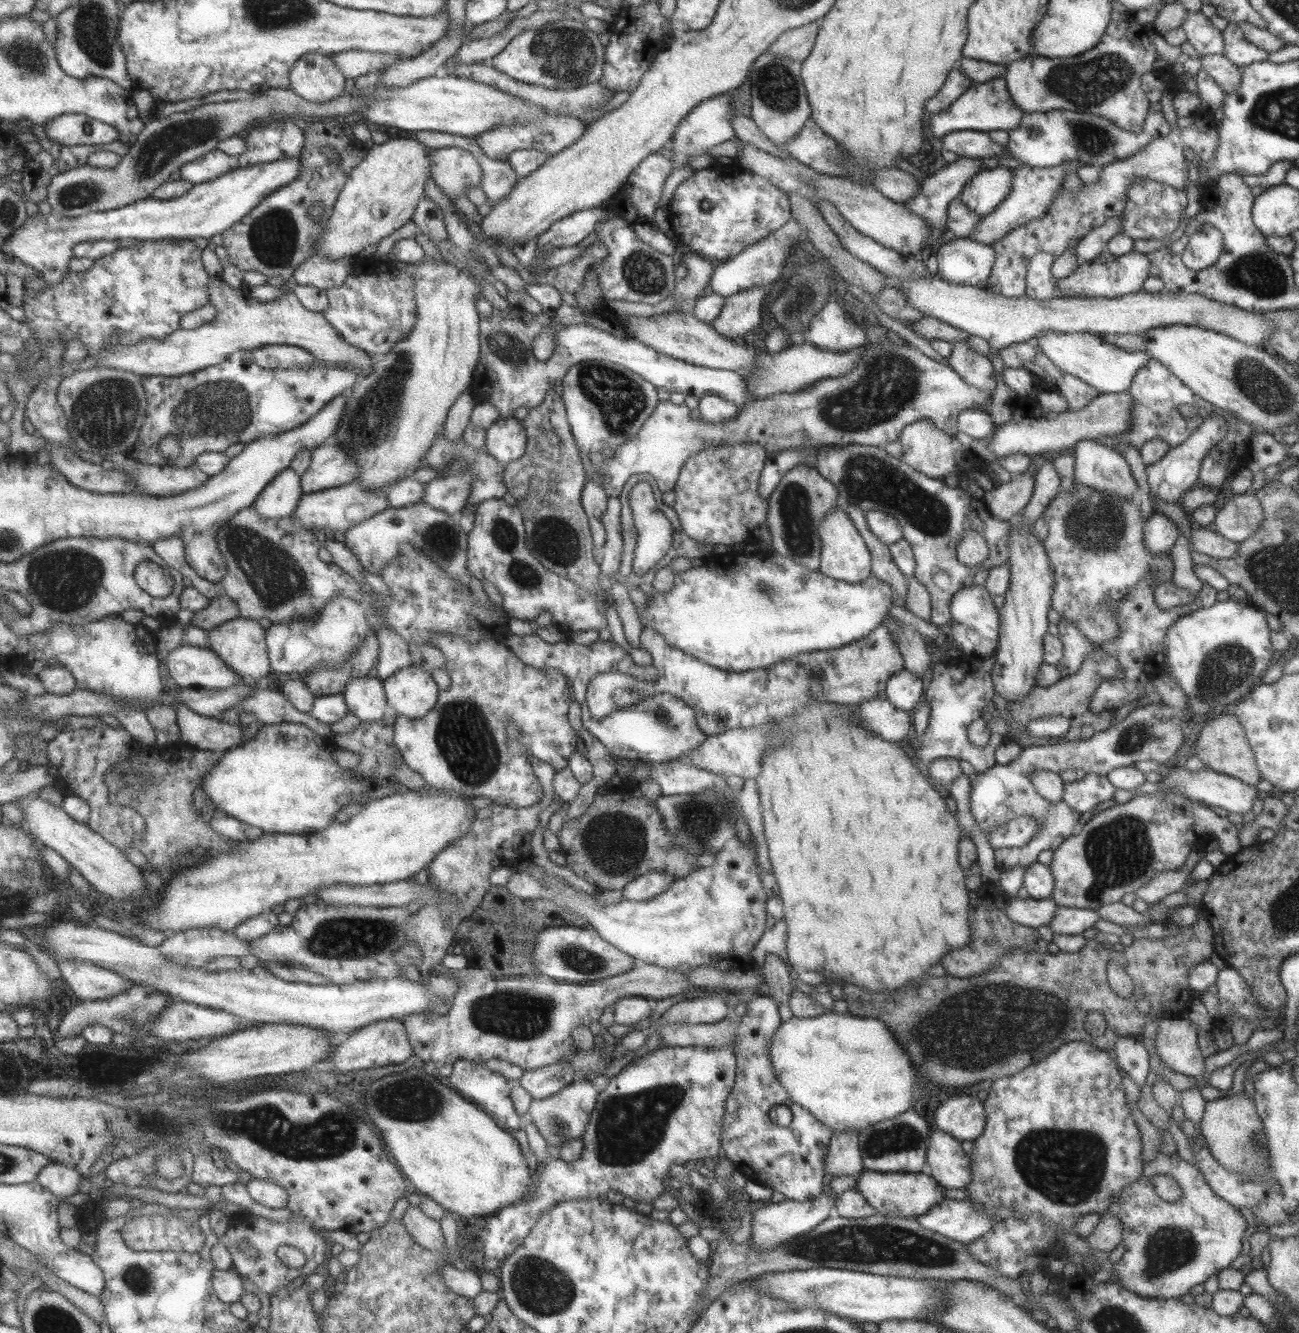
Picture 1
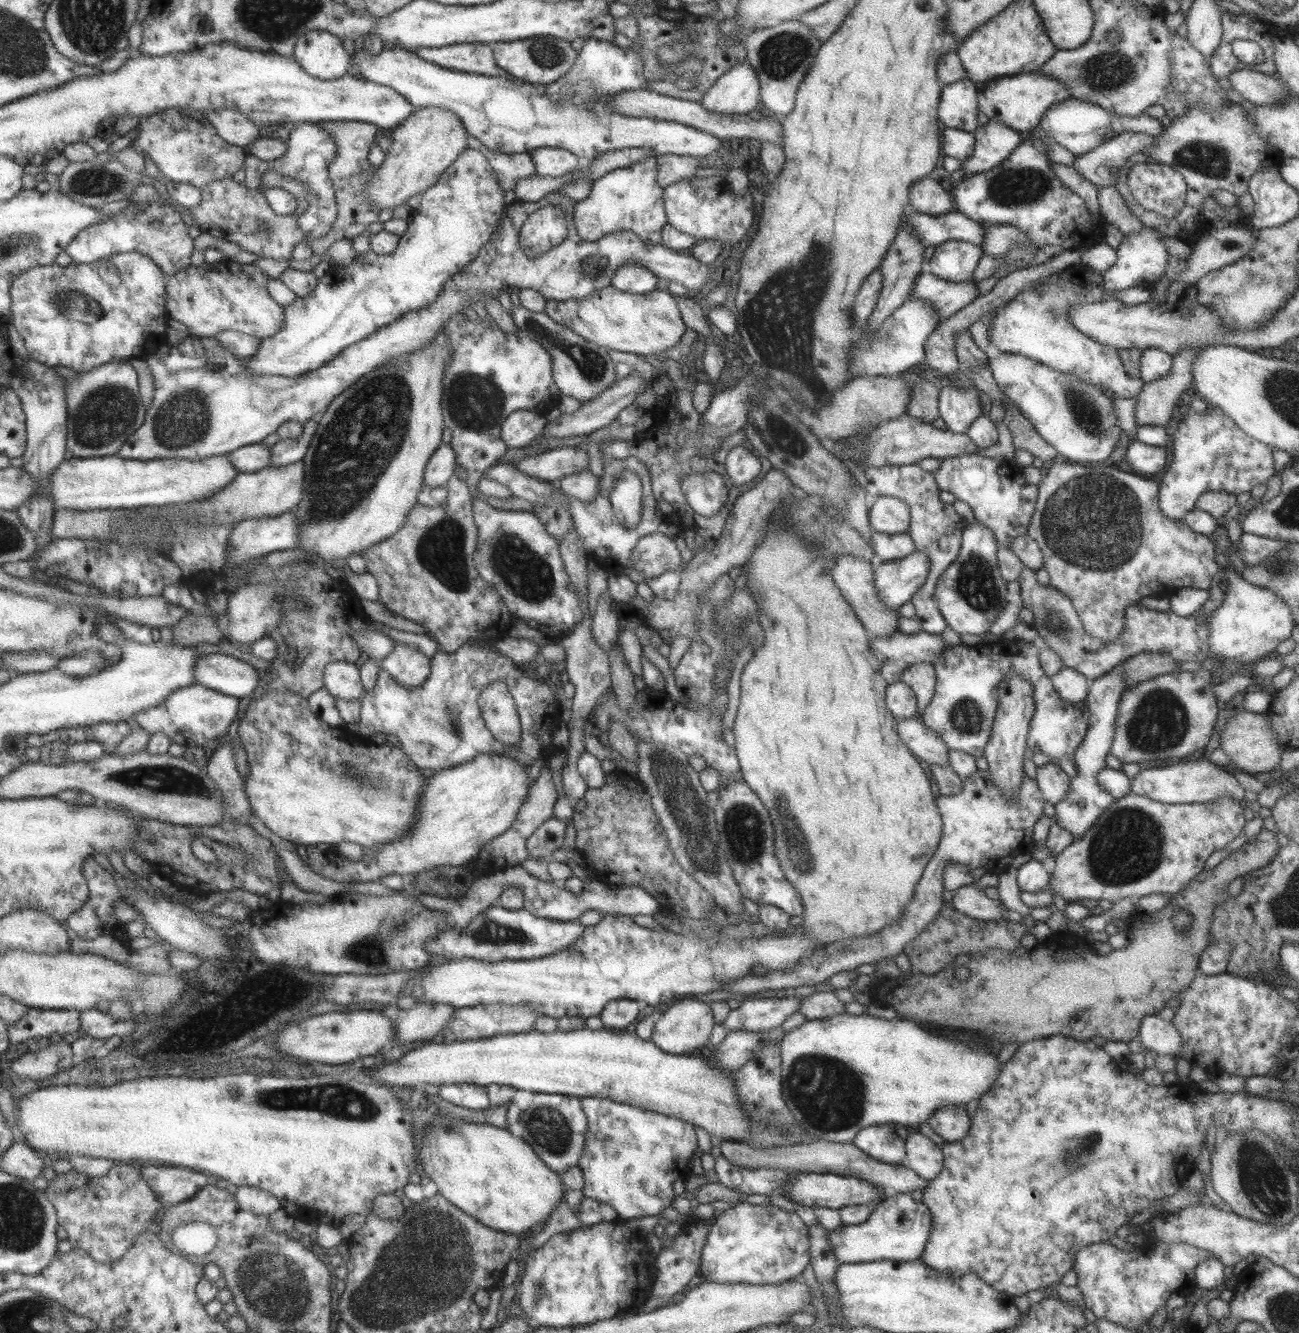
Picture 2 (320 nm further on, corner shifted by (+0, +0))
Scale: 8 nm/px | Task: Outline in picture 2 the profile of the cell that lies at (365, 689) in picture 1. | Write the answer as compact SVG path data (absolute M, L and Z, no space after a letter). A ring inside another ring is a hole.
M337 661L325 668L325 684L329 692L337 699L360 701L367 693L361 682L361 670L355 663Z

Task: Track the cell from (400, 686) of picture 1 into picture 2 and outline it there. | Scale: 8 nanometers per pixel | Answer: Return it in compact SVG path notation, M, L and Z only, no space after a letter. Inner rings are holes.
M397 643L381 664L403 687L419 686L431 673L431 659L407 643Z

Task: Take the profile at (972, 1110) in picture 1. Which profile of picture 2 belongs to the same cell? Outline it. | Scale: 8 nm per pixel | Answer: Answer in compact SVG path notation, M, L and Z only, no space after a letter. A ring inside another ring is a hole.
M964 1106L955 1108L940 1108L928 1118L931 1130L941 1136L944 1141L961 1140L970 1127L969 1116Z

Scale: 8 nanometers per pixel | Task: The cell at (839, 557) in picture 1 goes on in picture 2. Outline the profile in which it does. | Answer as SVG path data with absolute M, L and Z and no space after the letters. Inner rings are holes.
M839 555L833 565L832 577L834 584L841 591L843 598L851 606L857 620L863 625L870 638L873 636L885 638L898 630L898 612L888 609L886 604L879 598L874 587L874 570L869 561L849 555Z

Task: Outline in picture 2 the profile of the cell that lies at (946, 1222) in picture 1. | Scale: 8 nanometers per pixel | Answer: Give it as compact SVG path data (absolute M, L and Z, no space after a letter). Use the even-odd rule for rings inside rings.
M897 1193L890 1197L885 1197L879 1201L865 1221L856 1225L838 1226L835 1230L826 1232L826 1239L829 1243L830 1252L837 1258L837 1264L855 1262L873 1262L879 1260L891 1260L897 1262L911 1262L919 1259L924 1244L927 1242L930 1229L930 1212L922 1203L911 1199L909 1193Z

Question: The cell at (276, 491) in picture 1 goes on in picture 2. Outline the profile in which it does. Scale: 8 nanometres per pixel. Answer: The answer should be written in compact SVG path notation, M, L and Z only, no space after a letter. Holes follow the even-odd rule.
M318 418L311 419L304 426L305 432L299 440L279 440L271 447L273 452L271 466L289 466L289 464L304 461L315 437Z

